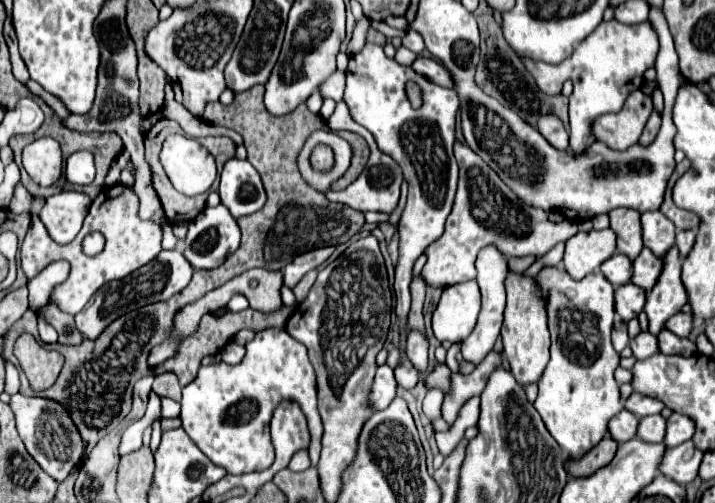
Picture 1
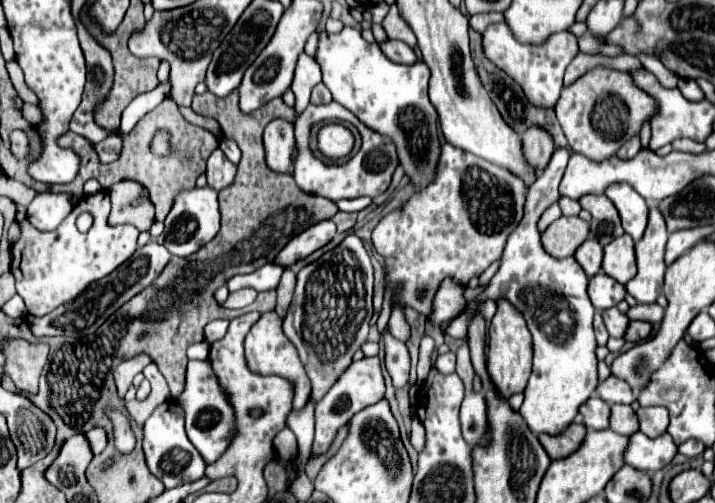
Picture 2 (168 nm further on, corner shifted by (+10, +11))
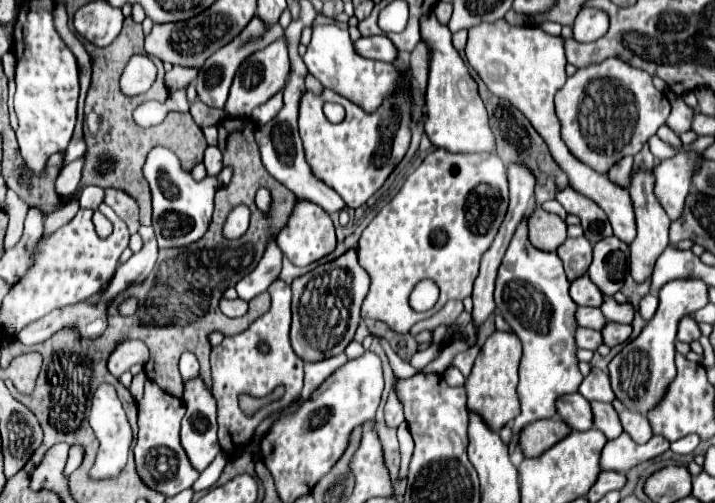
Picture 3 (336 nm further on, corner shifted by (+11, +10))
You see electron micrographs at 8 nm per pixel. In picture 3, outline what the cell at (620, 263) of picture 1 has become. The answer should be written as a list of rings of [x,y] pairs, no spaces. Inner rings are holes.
[[[577,237],[577,239],[567,239],[565,243],[561,243],[555,251],[559,255],[559,259],[563,261],[565,267],[565,275],[569,281],[573,281],[575,277],[585,275],[585,269],[589,269],[589,261],[591,261],[591,243],[585,237]]]

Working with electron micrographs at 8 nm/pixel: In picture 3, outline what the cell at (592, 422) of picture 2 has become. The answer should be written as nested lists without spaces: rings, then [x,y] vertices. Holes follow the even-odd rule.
[[[579,393],[561,395],[557,399],[557,413],[573,431],[587,431],[593,427],[593,413],[589,409],[589,401],[585,401]]]

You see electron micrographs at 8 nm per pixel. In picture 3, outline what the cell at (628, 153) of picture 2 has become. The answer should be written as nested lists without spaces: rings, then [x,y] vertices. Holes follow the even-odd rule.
[[[623,157],[623,161],[619,161],[617,165],[613,165],[607,175],[609,175],[609,179],[611,179],[615,185],[627,189],[627,187],[629,187],[631,169],[633,169],[633,157]]]

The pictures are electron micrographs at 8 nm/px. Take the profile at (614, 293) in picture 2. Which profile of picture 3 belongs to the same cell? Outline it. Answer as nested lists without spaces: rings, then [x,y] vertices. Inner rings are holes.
[[[581,275],[575,281],[571,281],[569,295],[577,305],[587,305],[587,307],[597,307],[603,301],[601,291],[595,289],[595,285],[589,281],[587,275]]]

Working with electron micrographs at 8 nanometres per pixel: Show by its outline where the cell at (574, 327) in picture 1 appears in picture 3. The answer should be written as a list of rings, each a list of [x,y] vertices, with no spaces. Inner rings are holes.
[[[525,223],[517,227],[517,233],[513,235],[499,267],[495,281],[495,305],[497,313],[509,323],[523,343],[523,359],[519,367],[521,415],[513,421],[513,443],[508,446],[510,459],[518,467],[524,459],[517,443],[519,431],[537,419],[555,417],[555,399],[565,393],[575,393],[577,385],[583,381],[583,375],[577,369],[577,347],[573,343],[573,335],[577,331],[577,305],[569,301],[569,281],[561,259],[557,253],[539,251],[529,245]]]

